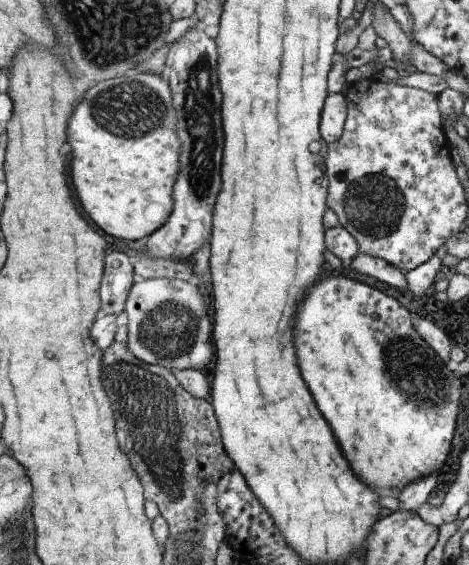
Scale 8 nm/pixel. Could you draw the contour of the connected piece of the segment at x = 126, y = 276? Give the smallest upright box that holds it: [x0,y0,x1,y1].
[98,253,137,317]

